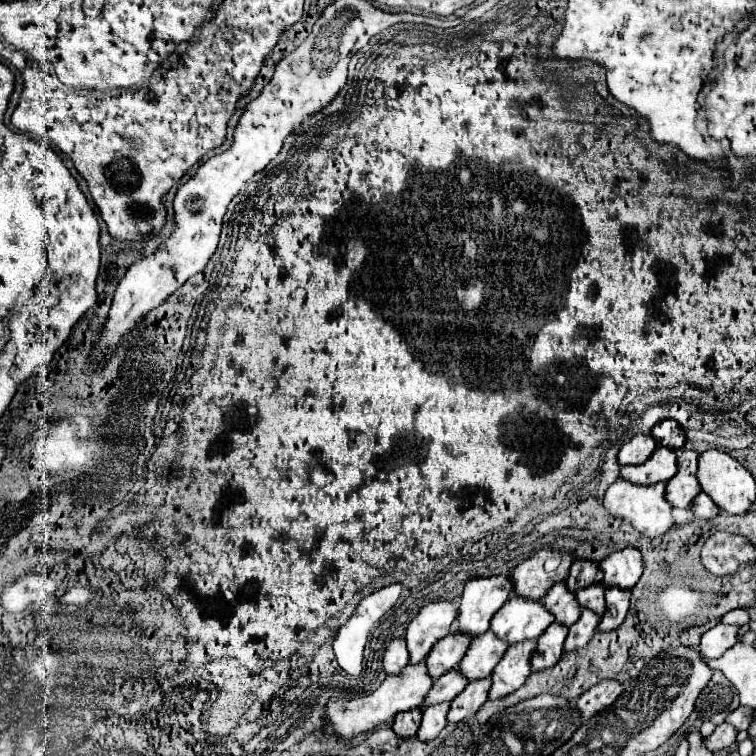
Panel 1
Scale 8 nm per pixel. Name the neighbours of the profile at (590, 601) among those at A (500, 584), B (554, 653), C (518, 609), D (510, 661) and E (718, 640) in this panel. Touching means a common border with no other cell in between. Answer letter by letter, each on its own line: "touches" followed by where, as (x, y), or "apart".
A: apart
B: apart
C: apart
D: apart
E: apart

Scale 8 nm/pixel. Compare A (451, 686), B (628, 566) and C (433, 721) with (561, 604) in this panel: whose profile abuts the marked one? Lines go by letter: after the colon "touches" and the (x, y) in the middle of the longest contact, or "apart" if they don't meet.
A: apart
B: apart
C: apart

